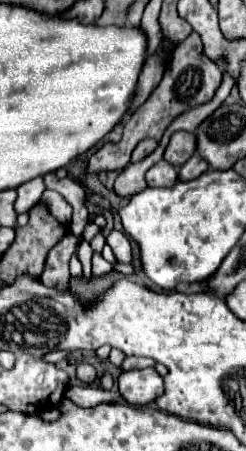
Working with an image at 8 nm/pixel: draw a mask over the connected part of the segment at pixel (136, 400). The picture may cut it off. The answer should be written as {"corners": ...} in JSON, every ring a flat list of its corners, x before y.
{"corners":[[154,368,128,370,118,378,122,398,132,406,148,406,164,394,162,376]]}

